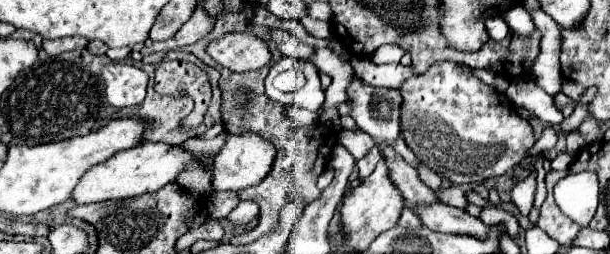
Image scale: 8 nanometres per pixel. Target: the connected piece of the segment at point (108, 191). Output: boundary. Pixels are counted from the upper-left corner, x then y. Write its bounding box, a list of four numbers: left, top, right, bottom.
[71,141,213,205]

